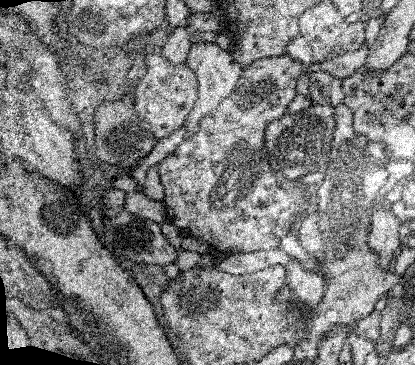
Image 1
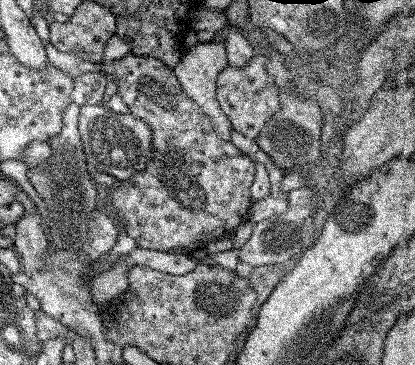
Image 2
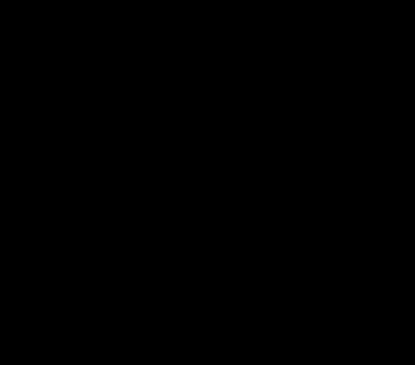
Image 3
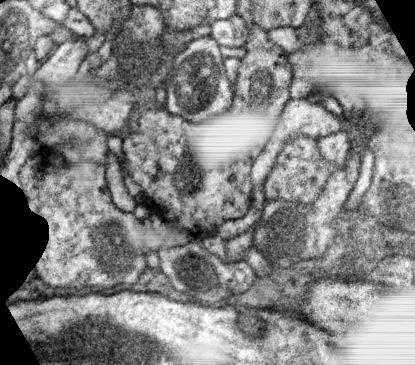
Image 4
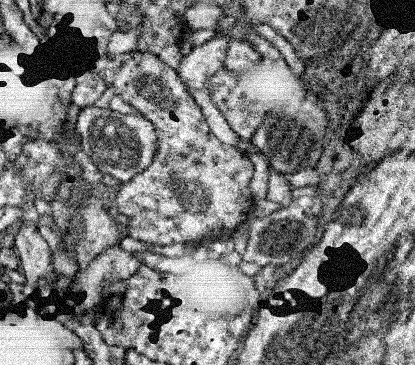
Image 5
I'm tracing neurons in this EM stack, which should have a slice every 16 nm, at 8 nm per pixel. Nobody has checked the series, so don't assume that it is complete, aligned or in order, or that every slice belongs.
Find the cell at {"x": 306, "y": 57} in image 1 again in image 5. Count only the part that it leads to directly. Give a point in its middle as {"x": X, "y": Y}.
{"x": 122, "y": 41}

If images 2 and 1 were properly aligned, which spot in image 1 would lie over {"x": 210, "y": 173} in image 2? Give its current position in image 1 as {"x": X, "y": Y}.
{"x": 204, "y": 173}

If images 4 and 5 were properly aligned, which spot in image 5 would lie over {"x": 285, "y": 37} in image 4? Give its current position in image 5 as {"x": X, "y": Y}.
{"x": 120, "y": 43}

